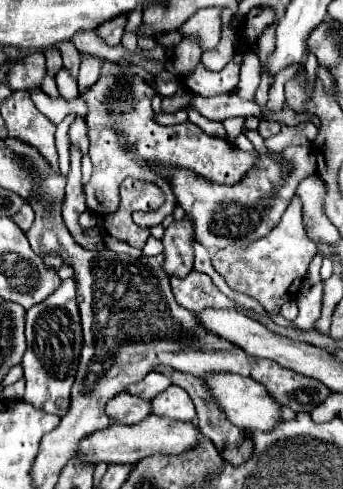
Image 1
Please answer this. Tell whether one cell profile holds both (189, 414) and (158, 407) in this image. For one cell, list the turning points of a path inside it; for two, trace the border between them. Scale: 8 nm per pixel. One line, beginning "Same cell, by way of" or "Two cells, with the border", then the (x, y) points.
Same cell, by way of (182, 404)

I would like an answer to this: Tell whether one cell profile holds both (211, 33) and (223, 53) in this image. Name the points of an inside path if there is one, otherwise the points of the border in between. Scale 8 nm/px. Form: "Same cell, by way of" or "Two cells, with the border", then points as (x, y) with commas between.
Two cells, with the border (202, 52), (211, 51), (215, 49), (215, 47), (217, 47), (217, 45), (221, 41), (221, 30), (224, 25)

